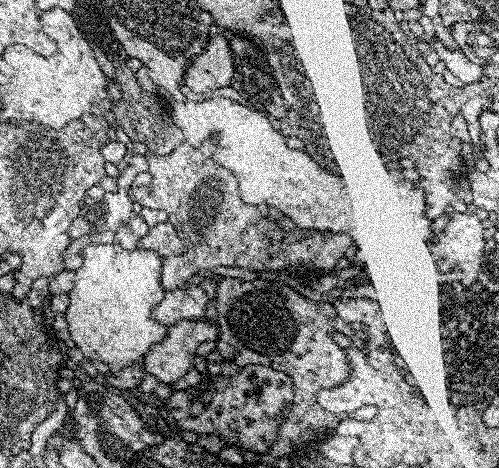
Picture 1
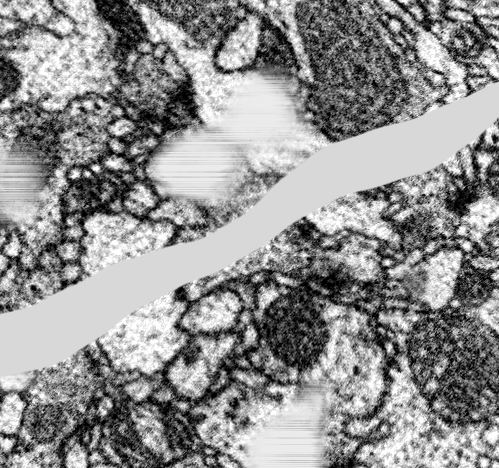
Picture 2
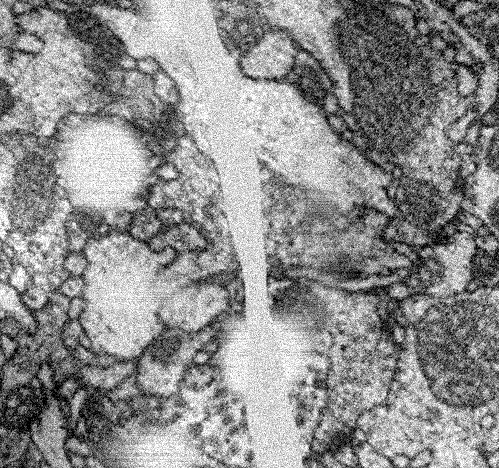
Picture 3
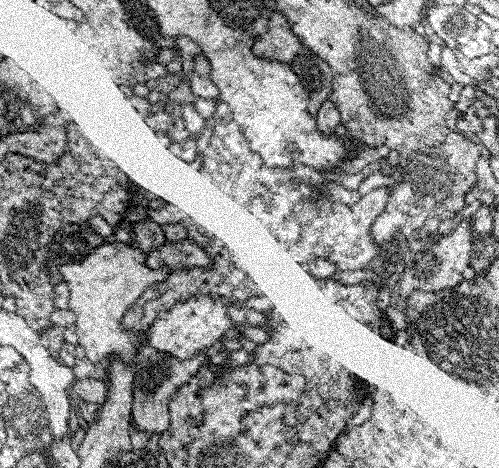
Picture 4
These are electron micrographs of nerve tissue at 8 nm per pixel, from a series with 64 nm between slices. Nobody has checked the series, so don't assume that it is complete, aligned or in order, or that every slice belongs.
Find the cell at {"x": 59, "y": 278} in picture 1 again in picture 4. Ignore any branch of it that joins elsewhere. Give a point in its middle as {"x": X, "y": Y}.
{"x": 62, "y": 317}

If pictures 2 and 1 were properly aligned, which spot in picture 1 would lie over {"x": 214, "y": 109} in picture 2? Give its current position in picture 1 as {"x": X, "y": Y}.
{"x": 196, "y": 133}

